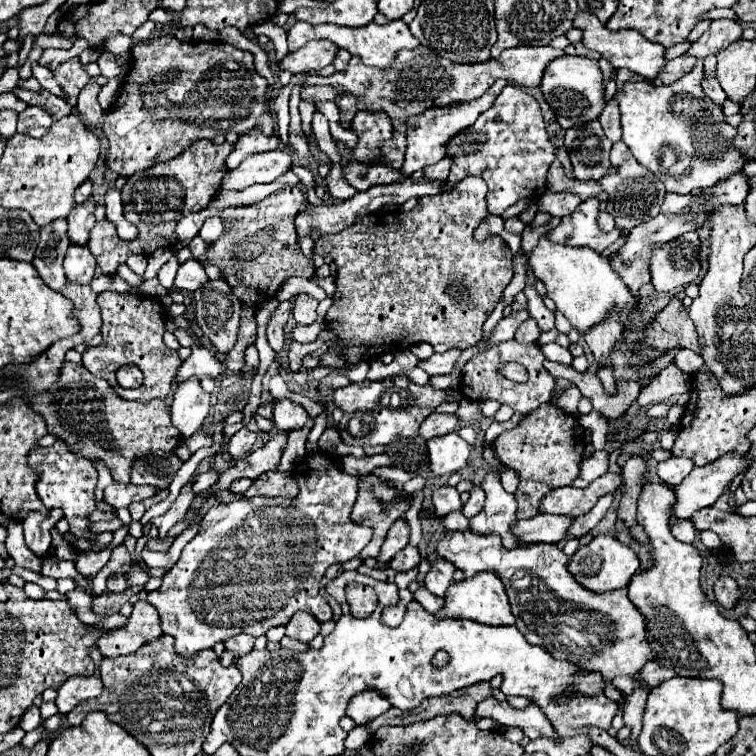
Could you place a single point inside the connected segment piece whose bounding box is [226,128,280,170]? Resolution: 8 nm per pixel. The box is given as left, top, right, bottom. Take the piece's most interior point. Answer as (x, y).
(254, 141)

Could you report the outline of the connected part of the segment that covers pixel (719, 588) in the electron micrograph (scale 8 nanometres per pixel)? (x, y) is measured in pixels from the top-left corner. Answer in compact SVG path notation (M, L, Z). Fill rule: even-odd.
M722 576L716 580L714 584L714 594L716 594L716 600L724 606L724 608L734 608L742 596L742 590L740 586L734 582L734 578L730 576Z

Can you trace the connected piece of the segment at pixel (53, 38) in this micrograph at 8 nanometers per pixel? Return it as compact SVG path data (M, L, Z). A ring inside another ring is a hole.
M40 34L38 40L34 40L34 46L42 46L42 48L62 48L68 50L72 46L72 40L66 36L58 36L58 34Z

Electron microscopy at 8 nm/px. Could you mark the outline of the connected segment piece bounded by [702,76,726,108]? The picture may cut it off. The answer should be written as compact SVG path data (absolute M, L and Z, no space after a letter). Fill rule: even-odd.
M712 76L704 78L704 80L702 80L702 90L704 90L706 98L710 98L716 106L720 106L720 108L722 108L724 100L726 100L726 94L724 94L724 90L720 88L720 84L718 84L718 80L716 80L716 78L712 78Z

